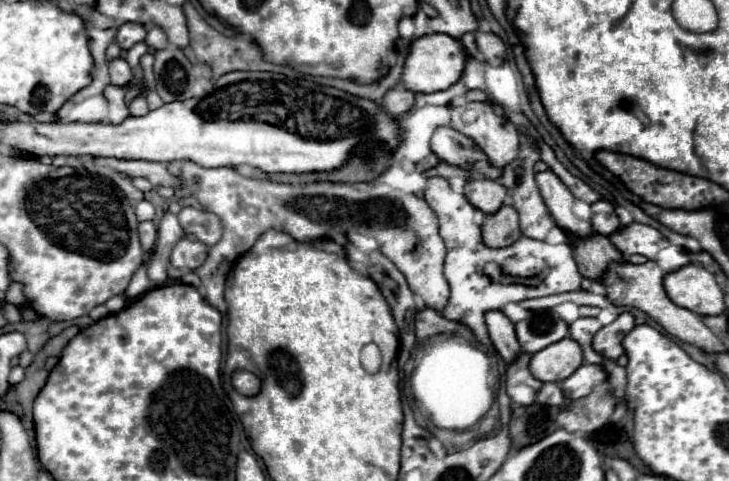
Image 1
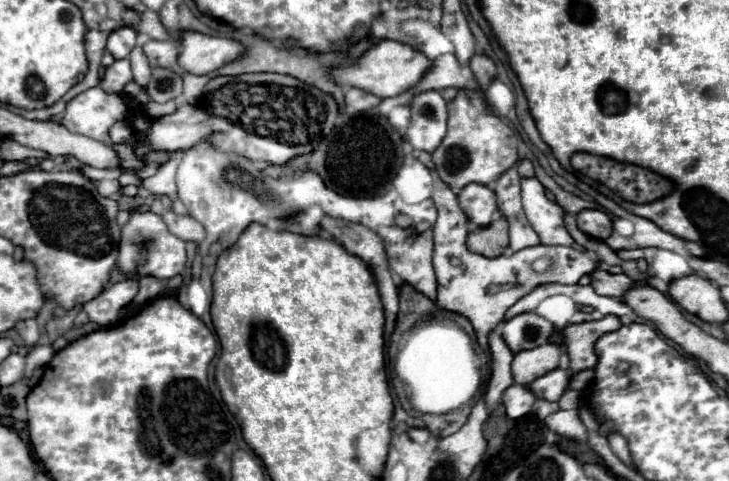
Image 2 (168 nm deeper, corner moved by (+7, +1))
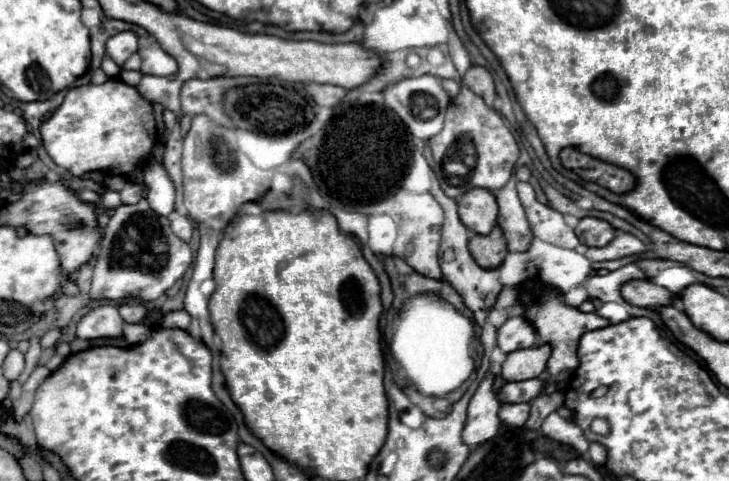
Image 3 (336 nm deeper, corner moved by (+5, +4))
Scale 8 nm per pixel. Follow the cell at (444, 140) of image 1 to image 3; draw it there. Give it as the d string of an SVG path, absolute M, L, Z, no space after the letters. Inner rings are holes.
M428 74L418 76L418 78L402 78L400 82L394 82L392 86L386 86L382 90L382 96L384 96L386 106L392 108L402 118L402 122L410 128L410 132L416 138L428 140L442 130L444 114L446 114L446 108L450 104L450 98L442 90L438 78L432 78Z

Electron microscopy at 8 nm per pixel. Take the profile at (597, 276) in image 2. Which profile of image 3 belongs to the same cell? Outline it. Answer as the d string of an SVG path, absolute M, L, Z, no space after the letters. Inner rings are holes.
M632 280L622 286L622 296L626 302L642 308L654 308L658 310L660 306L670 306L676 298L674 292L652 284L650 280Z

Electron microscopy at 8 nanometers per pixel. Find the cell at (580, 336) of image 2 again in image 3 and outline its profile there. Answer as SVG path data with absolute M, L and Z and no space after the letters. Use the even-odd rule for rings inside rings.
M530 276L522 282L522 288L520 288L520 294L518 294L518 302L526 308L522 312L522 316L526 318L526 322L532 322L532 328L536 330L536 334L540 336L540 344L550 344L552 346L552 356L548 360L548 374L552 374L558 390L562 390L560 386L566 384L574 370L578 368L578 356L576 356L576 348L578 348L578 340L584 332L590 332L590 330L598 330L598 328L604 328L608 326L610 322L598 314L586 314L586 312L580 312L578 308L574 306L568 306L566 302L562 302L562 292L552 286L552 284L546 284L542 282L540 278L536 276Z

